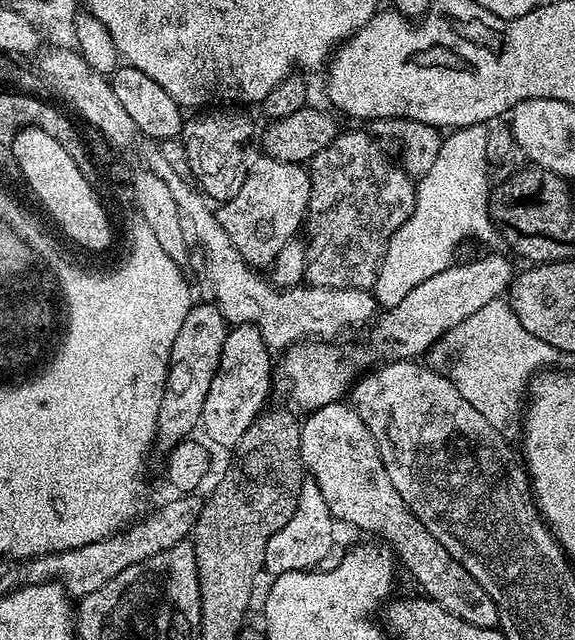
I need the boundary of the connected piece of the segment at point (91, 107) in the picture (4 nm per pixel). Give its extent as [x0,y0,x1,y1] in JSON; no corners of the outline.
[40,46,139,145]

